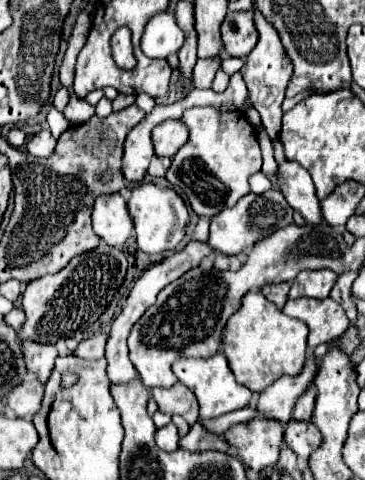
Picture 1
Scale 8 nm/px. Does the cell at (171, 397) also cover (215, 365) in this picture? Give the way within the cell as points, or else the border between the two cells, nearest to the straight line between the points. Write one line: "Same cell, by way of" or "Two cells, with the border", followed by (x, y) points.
Two cells, with the border (178, 381), (180, 381), (182, 384), (185, 384), (196, 395), (196, 398), (199, 402), (199, 420)

